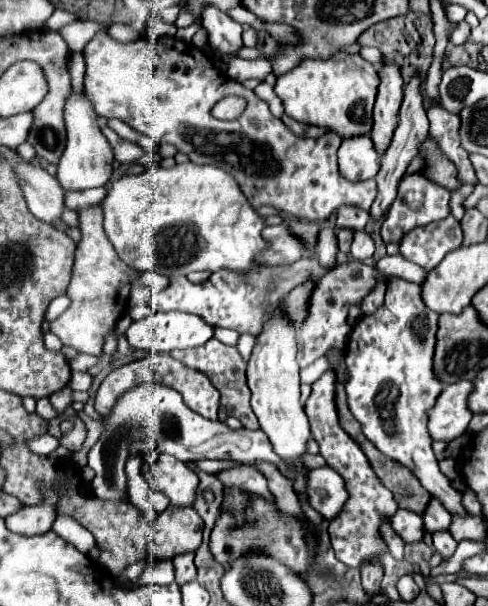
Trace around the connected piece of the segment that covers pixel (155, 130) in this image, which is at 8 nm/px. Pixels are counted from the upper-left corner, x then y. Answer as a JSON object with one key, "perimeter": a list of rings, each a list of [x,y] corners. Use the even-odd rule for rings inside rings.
{"perimeter":[[[100,30],[84,46],[82,54],[86,62],[84,90],[98,116],[118,118],[126,122],[128,126],[132,126],[134,130],[150,136],[158,144],[166,142],[166,144],[176,146],[178,152],[186,154],[194,164],[214,164],[226,170],[228,174],[234,176],[242,194],[250,200],[254,208],[272,206],[280,212],[286,212],[290,216],[296,216],[308,222],[326,220],[334,210],[348,204],[358,206],[366,212],[370,210],[376,196],[374,180],[366,180],[366,184],[350,184],[348,180],[342,180],[342,176],[338,176],[336,152],[342,144],[338,136],[324,134],[316,140],[294,136],[280,118],[272,116],[264,100],[260,100],[252,90],[244,88],[240,82],[226,78],[226,74],[218,70],[210,62],[210,58],[202,54],[194,44],[178,40],[178,38],[170,38],[170,36],[156,38],[156,44],[146,38],[140,38],[136,42],[118,42],[106,30]],[[226,96],[246,98],[248,108],[240,116],[240,120],[224,122],[224,120],[212,118],[210,114],[212,106],[220,98],[226,98]]]}

